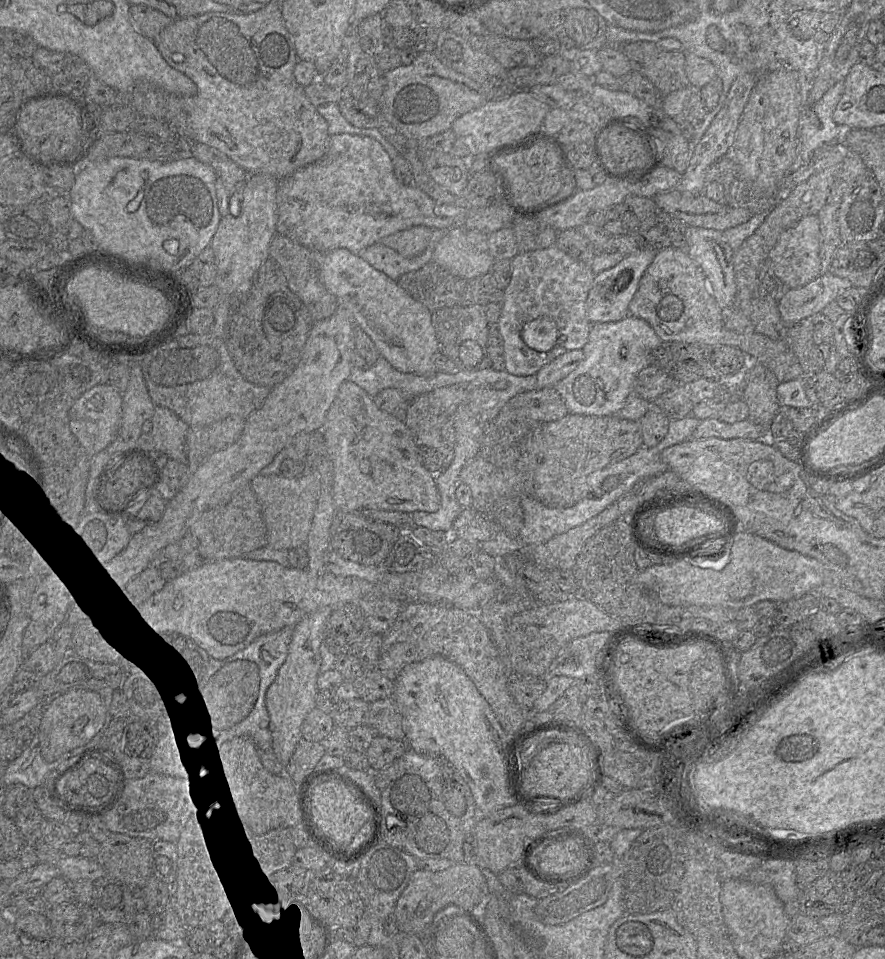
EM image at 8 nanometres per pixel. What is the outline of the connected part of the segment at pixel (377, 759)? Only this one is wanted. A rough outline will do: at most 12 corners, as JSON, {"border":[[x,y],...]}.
{"border":[[376,735],[364,753],[376,772],[402,756],[405,740]]}

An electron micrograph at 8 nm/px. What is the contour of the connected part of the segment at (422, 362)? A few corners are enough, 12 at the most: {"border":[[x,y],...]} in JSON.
{"border":[[346,249],[324,287],[392,367],[437,372],[430,310]]}

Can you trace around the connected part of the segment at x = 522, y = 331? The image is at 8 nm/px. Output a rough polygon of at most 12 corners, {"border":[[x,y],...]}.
{"border":[[556,245],[519,252],[497,329],[536,375],[586,345],[595,273]]}

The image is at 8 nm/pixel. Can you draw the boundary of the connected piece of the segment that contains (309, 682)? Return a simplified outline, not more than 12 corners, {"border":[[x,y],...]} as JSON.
{"border":[[333,608],[294,625],[266,692],[271,750],[283,766],[316,707],[321,644]]}

